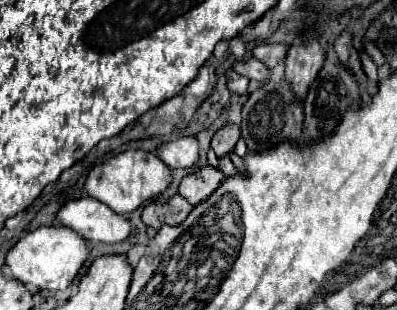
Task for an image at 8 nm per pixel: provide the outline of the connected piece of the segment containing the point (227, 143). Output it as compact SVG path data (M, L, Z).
M226 124L226 126L222 126L214 134L214 138L212 138L212 150L216 152L218 158L222 158L222 156L226 156L228 152L234 150L238 138L240 138L240 128L236 124Z

